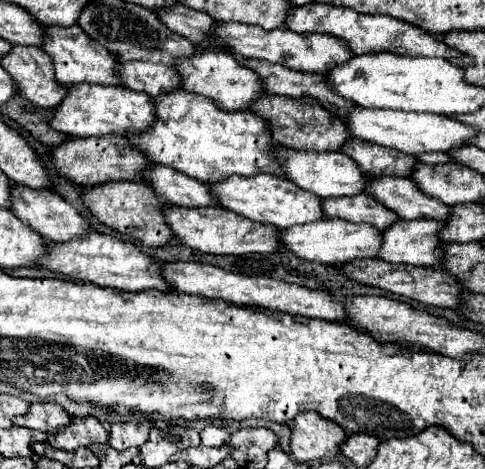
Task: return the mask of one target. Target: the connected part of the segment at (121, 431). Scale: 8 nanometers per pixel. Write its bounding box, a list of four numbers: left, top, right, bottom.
[108,418,152,450]

